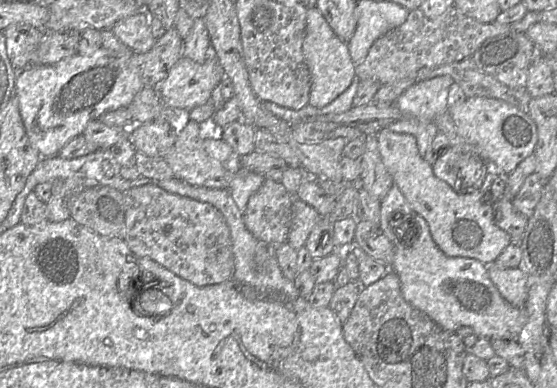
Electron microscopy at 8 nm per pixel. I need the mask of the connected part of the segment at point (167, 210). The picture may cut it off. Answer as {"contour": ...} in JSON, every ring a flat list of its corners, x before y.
{"contour":[[153,184,133,187,123,193,126,231,124,241,137,256,150,258,176,276,197,286,231,280,234,257,229,227,218,209,209,203,169,193]]}

